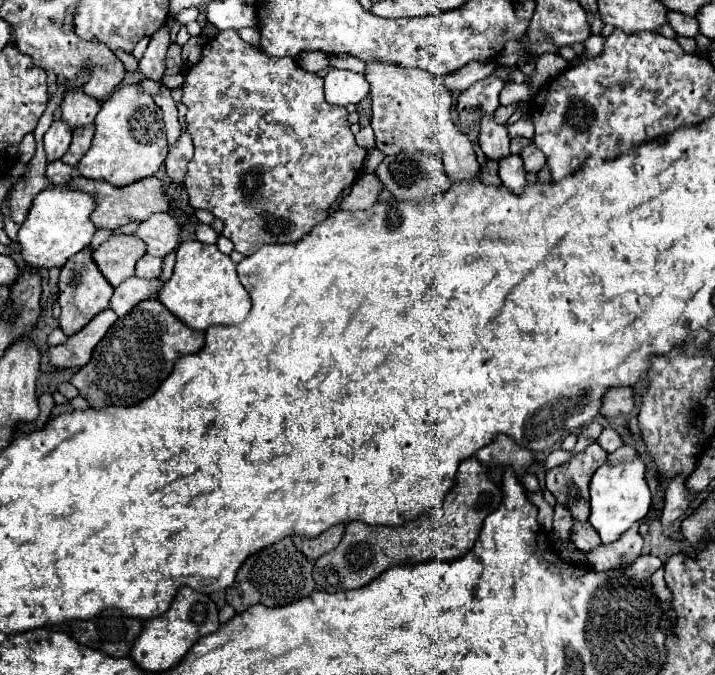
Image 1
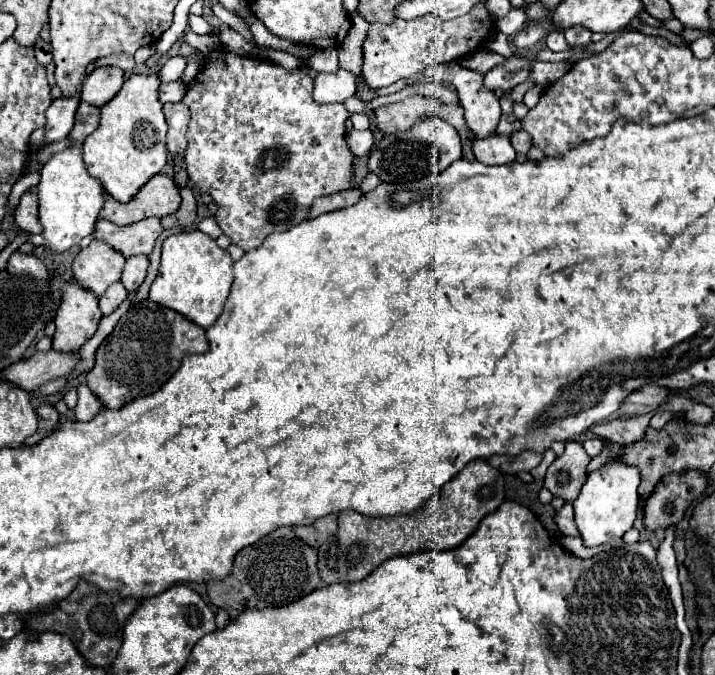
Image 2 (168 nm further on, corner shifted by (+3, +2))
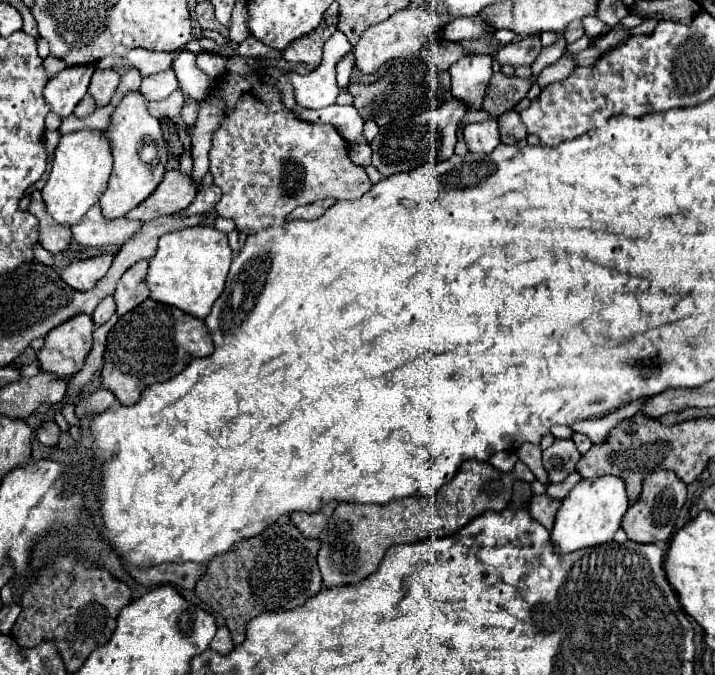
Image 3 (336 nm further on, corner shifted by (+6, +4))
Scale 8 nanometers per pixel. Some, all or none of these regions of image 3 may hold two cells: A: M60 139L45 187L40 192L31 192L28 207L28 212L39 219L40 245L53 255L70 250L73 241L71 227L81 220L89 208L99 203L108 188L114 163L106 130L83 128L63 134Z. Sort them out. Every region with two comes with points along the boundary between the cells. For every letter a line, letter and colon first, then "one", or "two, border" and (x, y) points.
A: two, border (40, 192), (48, 213), (59, 223), (67, 224), (70, 227)

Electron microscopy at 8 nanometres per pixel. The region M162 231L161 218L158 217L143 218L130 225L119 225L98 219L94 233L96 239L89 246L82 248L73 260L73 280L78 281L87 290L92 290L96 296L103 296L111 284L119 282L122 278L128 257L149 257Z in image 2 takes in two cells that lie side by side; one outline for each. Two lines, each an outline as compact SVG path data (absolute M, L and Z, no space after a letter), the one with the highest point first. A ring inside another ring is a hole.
M143 218L130 225L119 225L106 220L97 220L95 238L111 244L126 259L130 256L149 257L154 251L154 244L162 234L161 218Z
M94 239L74 258L73 280L92 290L96 296L103 296L111 284L122 278L126 260L108 242Z

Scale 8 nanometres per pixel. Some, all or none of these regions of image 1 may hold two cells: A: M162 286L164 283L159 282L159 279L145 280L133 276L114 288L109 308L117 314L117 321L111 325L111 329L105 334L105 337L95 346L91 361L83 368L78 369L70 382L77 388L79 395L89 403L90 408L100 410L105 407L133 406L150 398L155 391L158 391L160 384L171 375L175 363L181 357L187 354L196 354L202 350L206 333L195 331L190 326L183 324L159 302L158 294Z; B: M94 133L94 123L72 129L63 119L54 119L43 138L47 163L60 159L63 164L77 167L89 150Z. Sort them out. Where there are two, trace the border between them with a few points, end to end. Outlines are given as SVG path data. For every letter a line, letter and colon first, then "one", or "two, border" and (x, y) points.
A: two, border (157, 299), (149, 298), (142, 300), (136, 303), (124, 315), (118, 317)
B: two, border (72, 129), (70, 143), (59, 158)

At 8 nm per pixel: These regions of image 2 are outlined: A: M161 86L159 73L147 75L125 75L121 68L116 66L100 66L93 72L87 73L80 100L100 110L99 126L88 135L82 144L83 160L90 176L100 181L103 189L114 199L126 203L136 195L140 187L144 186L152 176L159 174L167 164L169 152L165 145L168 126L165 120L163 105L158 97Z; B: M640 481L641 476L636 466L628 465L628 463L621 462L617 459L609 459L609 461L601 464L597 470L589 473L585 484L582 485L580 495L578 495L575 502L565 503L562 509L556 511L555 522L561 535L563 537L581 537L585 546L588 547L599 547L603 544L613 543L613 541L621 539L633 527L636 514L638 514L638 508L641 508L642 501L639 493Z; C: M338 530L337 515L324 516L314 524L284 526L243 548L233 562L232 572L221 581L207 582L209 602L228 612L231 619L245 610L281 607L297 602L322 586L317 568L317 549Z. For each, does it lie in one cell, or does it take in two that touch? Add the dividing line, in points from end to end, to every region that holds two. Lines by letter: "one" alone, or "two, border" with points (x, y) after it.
A: two, border (126, 76), (119, 90), (99, 109)
B: two, border (573, 503), (574, 521), (580, 536)
C: two, border (293, 527), (293, 533), (297, 537), (316, 549)

